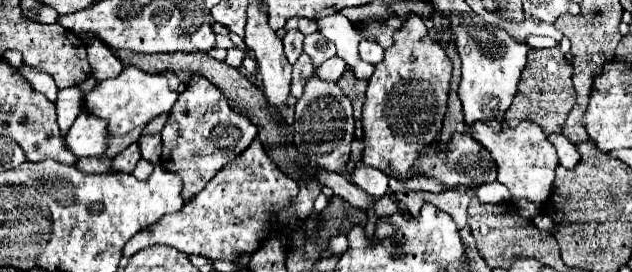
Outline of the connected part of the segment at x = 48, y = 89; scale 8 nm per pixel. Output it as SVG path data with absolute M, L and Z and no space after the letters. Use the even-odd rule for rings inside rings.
M21 65L19 71L35 87L35 91L43 93L51 103L57 101L57 91L59 89L57 89L57 85L55 85L55 81L53 81L51 75L45 75L45 73L41 73L41 71L33 69L33 67L27 67L27 65Z

